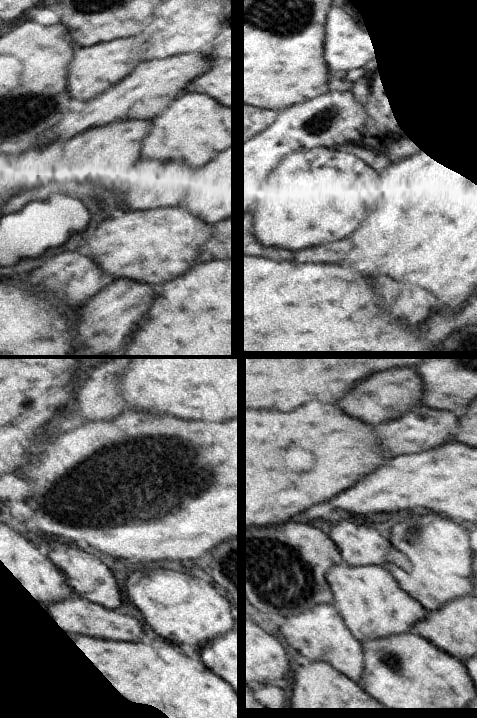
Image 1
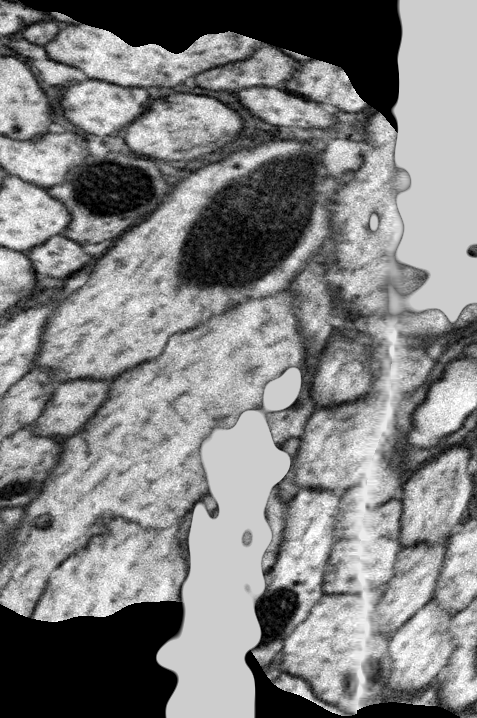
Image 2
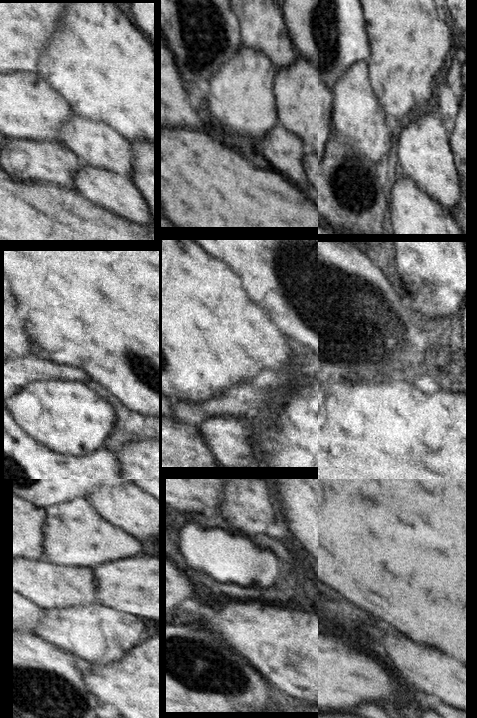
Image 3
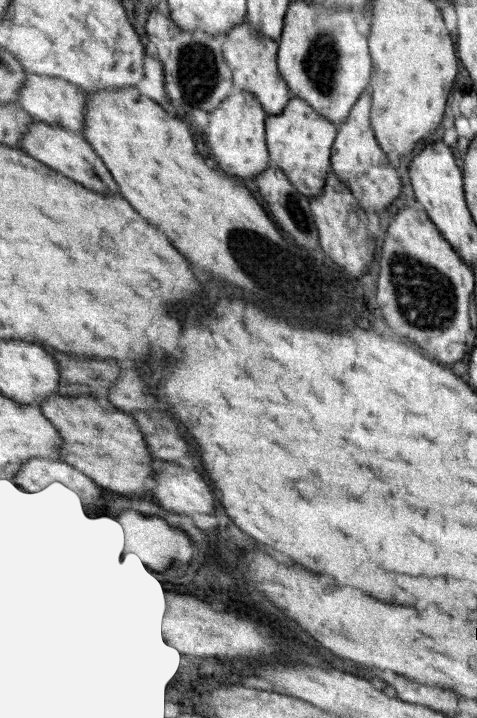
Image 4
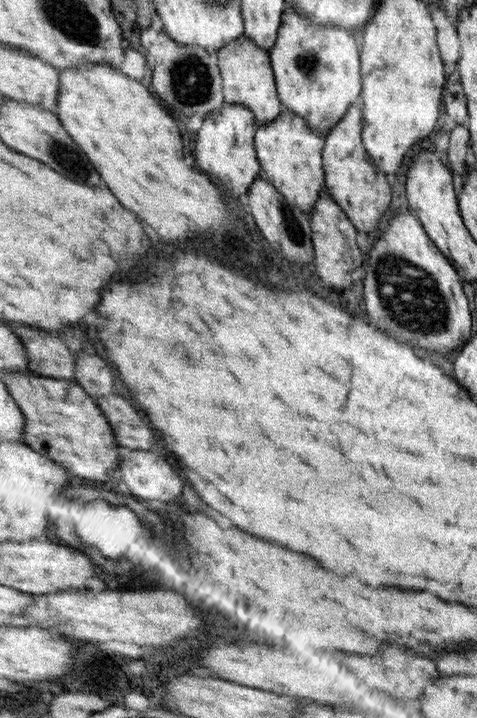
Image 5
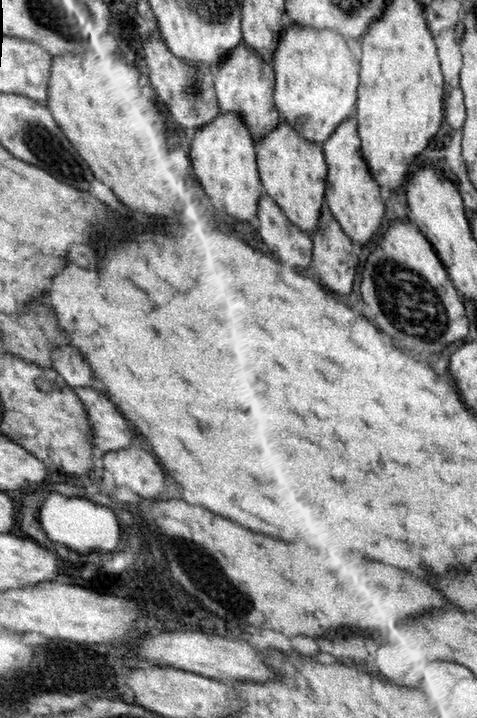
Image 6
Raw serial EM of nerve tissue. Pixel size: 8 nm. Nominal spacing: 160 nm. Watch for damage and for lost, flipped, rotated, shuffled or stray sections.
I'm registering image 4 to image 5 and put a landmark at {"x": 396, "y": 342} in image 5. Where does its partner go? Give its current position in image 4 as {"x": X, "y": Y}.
{"x": 401, "y": 345}

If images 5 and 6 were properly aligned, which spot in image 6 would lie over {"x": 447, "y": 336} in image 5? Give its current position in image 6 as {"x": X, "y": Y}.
{"x": 450, "y": 334}

